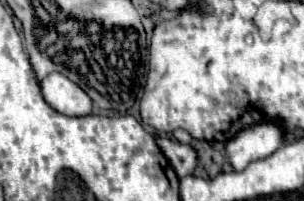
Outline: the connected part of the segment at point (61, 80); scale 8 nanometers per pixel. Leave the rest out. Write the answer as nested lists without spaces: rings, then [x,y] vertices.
[[[51,73],[43,79],[43,97],[55,111],[71,117],[89,115],[93,109],[91,97],[61,73]]]

